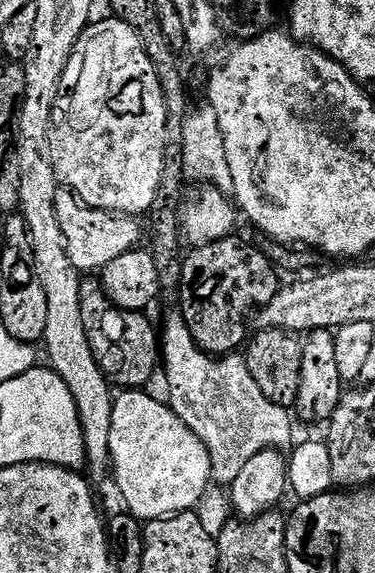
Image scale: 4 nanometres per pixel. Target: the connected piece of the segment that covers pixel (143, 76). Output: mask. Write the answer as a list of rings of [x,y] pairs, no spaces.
[[[116,19],[99,21],[88,24],[79,36],[78,43],[71,53],[70,59],[63,72],[63,78],[59,80],[60,94],[55,98],[55,106],[51,108],[51,128],[49,130],[49,152],[51,166],[55,168],[55,180],[62,188],[70,189],[83,204],[94,209],[103,209],[106,213],[116,215],[140,215],[146,214],[151,205],[159,198],[159,184],[161,183],[161,171],[163,170],[163,156],[165,155],[165,104],[162,98],[161,85],[158,83],[157,74],[153,69],[153,63],[143,50],[141,39],[137,31],[129,27],[125,22]]]

